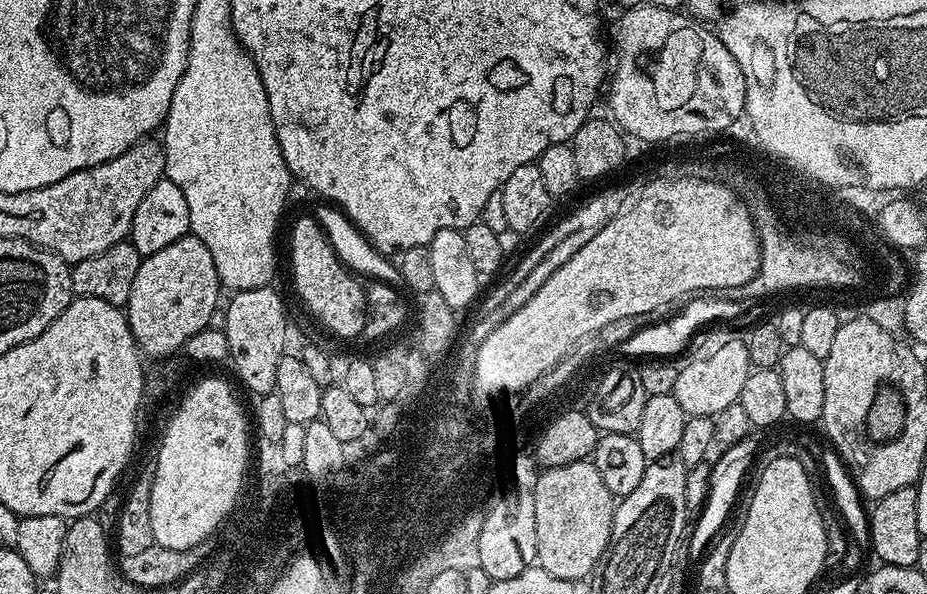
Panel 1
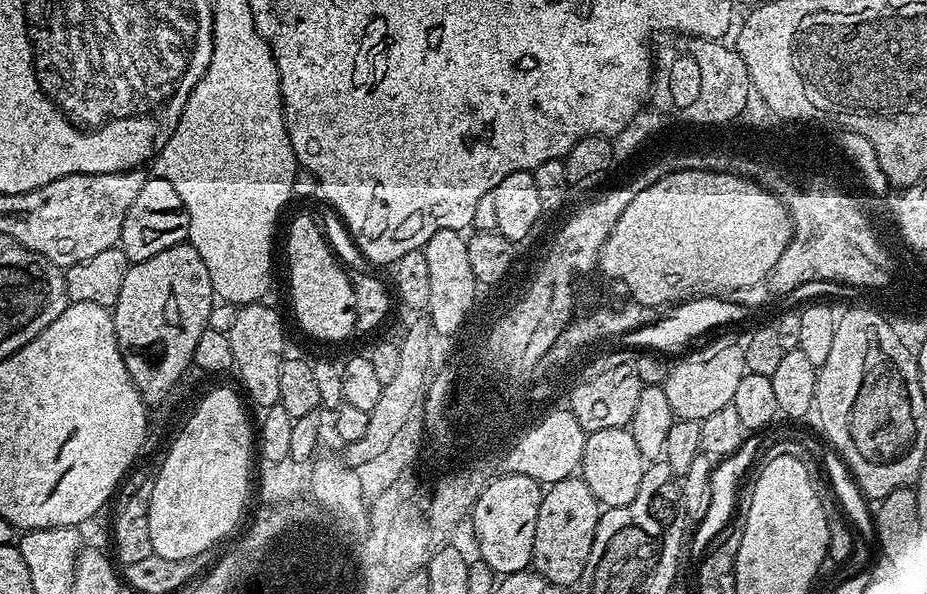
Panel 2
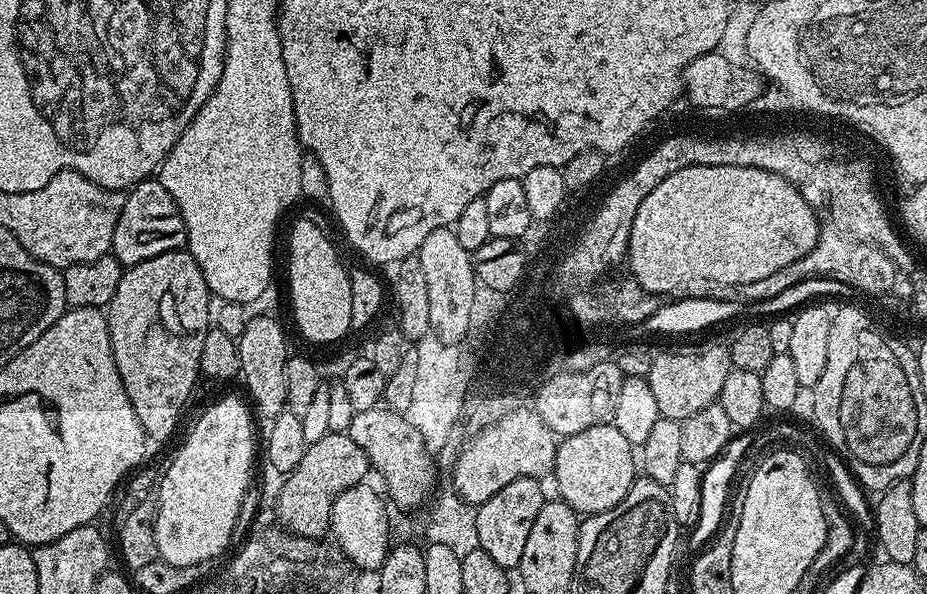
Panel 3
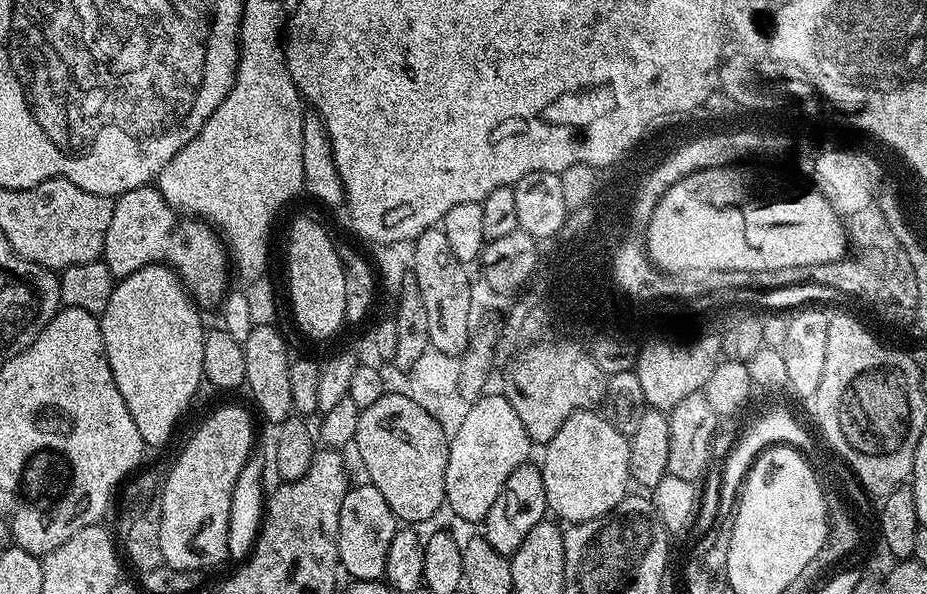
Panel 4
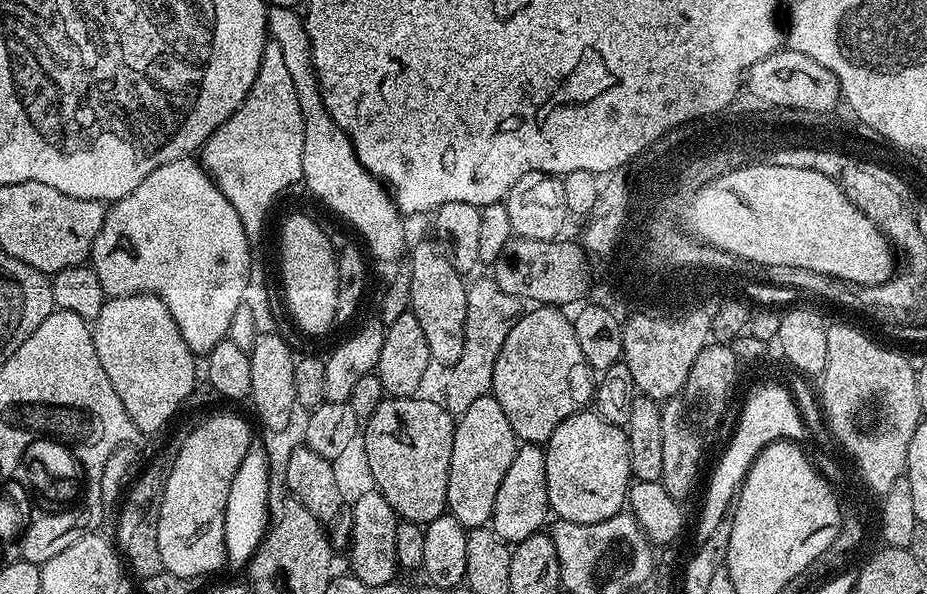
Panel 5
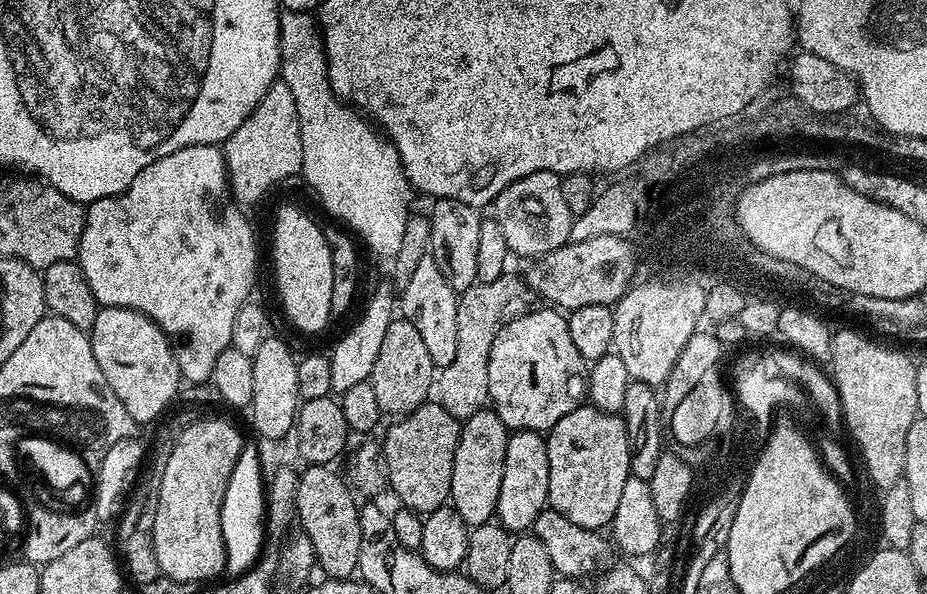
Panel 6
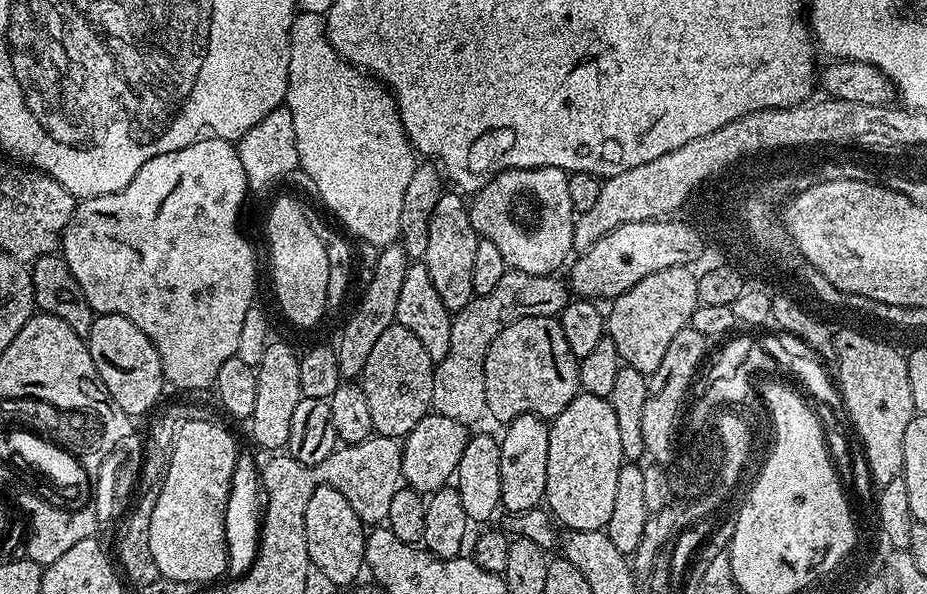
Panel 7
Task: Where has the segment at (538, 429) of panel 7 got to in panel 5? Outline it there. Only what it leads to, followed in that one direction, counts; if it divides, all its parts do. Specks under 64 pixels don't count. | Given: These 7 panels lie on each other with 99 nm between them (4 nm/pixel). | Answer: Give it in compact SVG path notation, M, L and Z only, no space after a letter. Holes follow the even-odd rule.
M521 443L514 454L514 462L510 462L510 470L506 470L506 478L502 478L502 486L498 486L498 498L494 498L490 526L498 538L515 546L530 538L530 534L541 531L547 516L550 516L550 509L544 448L539 444Z

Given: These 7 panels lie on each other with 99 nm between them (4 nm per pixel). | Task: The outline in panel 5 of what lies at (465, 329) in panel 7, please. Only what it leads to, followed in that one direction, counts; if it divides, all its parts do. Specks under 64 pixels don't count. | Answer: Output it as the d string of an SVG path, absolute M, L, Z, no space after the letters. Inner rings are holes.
M485 278L467 285L466 298L466 330L464 331L464 349L462 358L451 365L448 381L444 384L442 403L453 417L459 418L471 404L489 395L494 378L494 362L498 362L498 350L502 350L502 342L506 342L506 334L516 325L522 315L522 301L518 296L506 294L497 286L495 280Z

